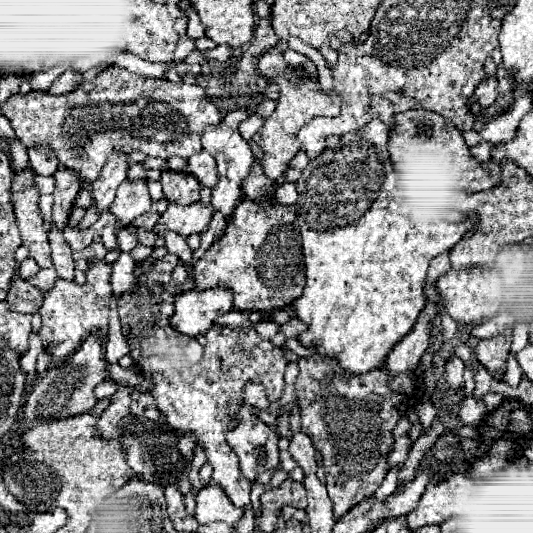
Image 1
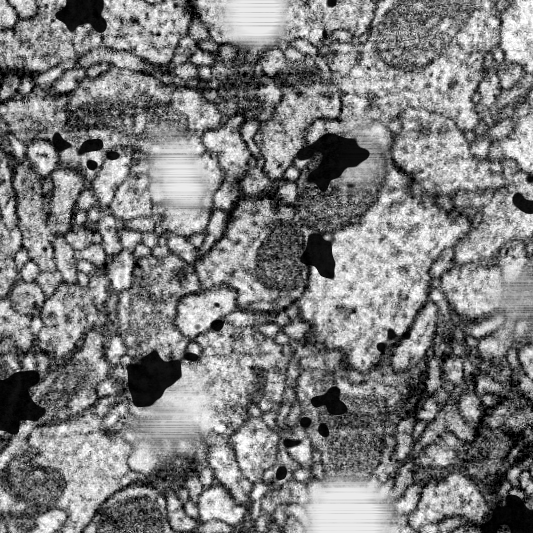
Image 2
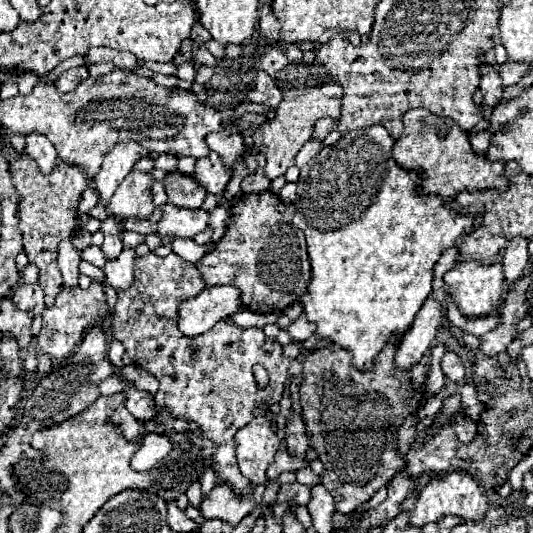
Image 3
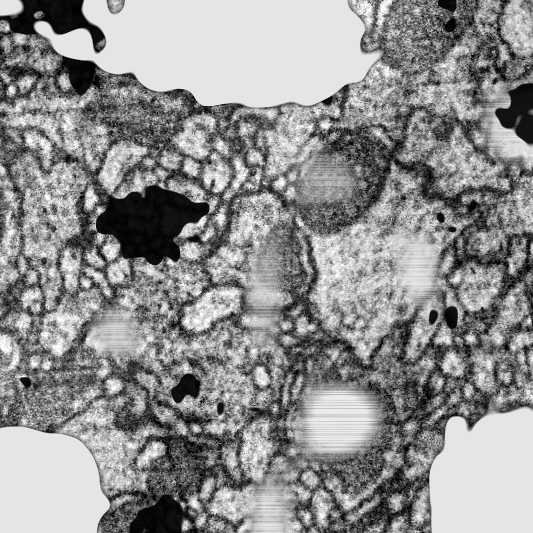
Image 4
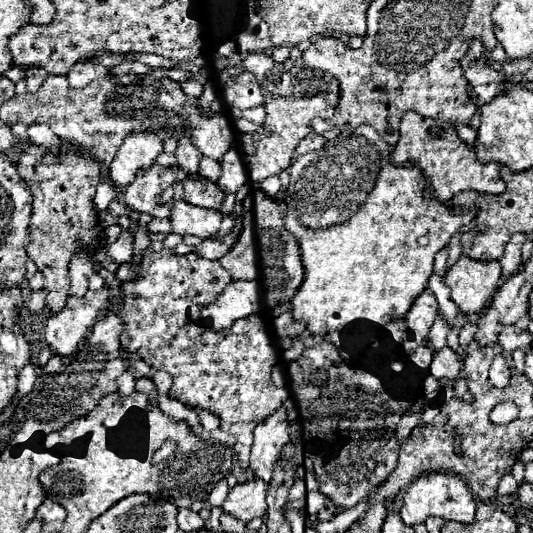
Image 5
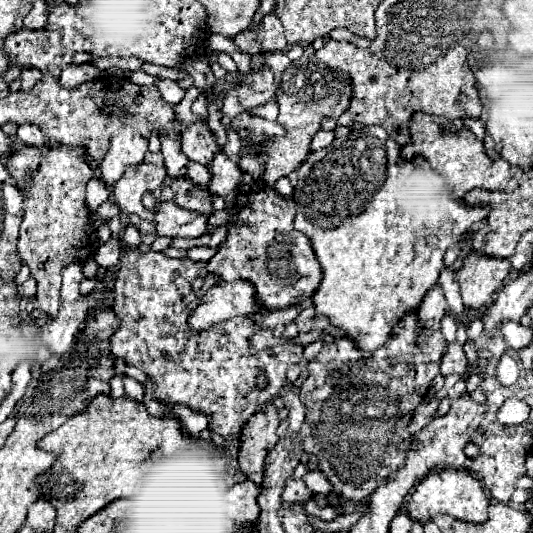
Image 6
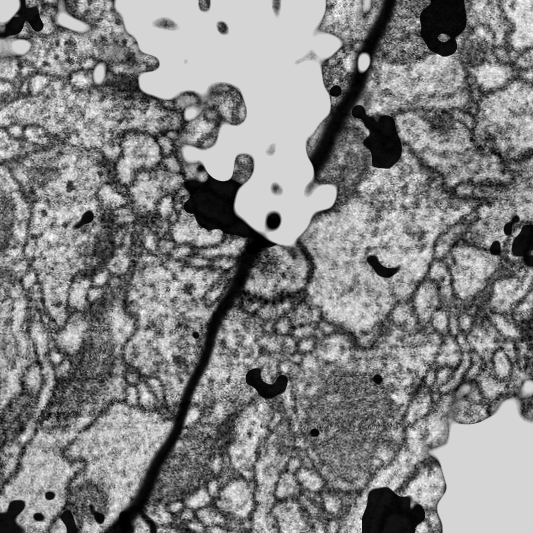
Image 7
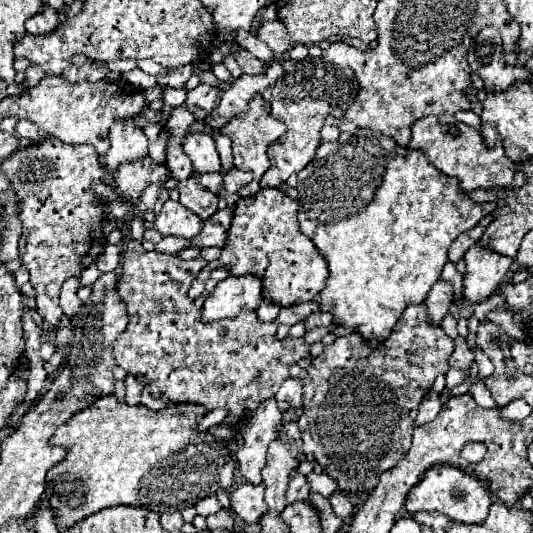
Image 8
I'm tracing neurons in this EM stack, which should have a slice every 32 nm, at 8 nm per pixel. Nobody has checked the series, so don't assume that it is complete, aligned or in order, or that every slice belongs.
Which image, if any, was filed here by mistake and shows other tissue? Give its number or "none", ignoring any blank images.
none

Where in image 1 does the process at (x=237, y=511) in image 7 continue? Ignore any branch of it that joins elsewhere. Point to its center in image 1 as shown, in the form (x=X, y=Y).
(x=212, y=505)

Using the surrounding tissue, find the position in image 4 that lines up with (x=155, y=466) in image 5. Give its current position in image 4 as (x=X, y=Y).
(x=142, y=468)

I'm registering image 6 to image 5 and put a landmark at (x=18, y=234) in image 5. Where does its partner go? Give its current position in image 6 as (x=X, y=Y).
(x=10, y=235)

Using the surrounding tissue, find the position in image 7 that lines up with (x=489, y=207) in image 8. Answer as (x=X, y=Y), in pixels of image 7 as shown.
(x=478, y=202)

